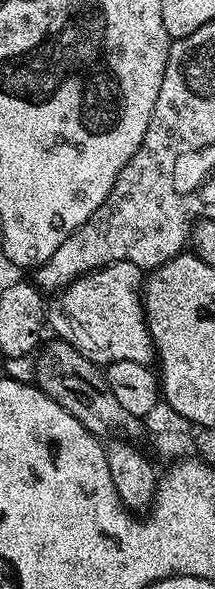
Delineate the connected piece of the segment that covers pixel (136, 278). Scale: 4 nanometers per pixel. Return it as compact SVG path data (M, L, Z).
M130 262L105 266L92 276L68 287L57 303L47 310L47 322L61 340L70 338L87 360L104 368L119 360L135 360L135 364L150 365L155 358L155 345L147 321L143 301L143 271Z

